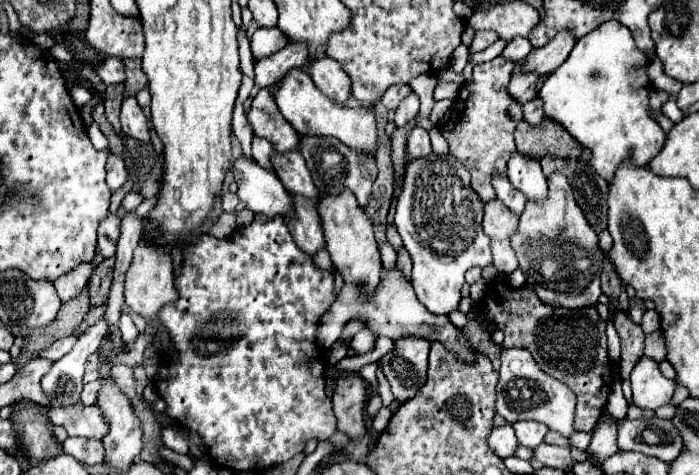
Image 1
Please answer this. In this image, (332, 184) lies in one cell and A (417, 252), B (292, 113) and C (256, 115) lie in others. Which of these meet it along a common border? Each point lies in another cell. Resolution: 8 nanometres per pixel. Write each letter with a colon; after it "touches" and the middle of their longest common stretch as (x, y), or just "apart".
A: apart
B: touches (340, 142)
C: touches (300, 143)

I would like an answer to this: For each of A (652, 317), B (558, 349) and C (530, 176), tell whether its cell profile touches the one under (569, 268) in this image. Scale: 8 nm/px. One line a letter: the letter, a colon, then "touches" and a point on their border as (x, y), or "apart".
A: apart
B: touches (554, 305)
C: touches (547, 194)

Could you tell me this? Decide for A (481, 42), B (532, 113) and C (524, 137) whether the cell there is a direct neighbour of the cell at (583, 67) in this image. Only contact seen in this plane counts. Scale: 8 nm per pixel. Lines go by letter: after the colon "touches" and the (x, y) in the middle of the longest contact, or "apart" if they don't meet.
A: apart
B: touches (542, 105)
C: touches (566, 130)

